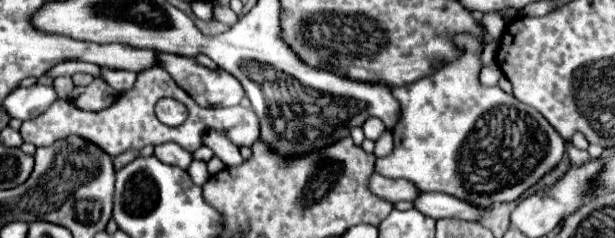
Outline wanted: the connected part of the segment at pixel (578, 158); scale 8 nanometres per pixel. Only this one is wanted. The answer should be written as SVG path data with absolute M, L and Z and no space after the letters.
M568 142L568 144L566 144L566 152L568 152L568 156L570 156L570 162L572 162L572 164L584 164L584 160L588 160L588 158L590 158L586 150L578 150L572 142Z

